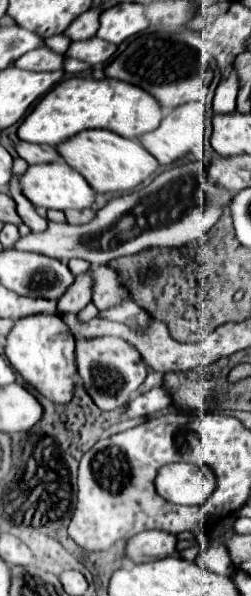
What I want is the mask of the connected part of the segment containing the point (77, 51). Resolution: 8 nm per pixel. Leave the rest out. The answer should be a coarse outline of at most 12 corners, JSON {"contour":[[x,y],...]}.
{"contour":[[100,38],[72,42],[66,56],[104,64],[116,46]]}

